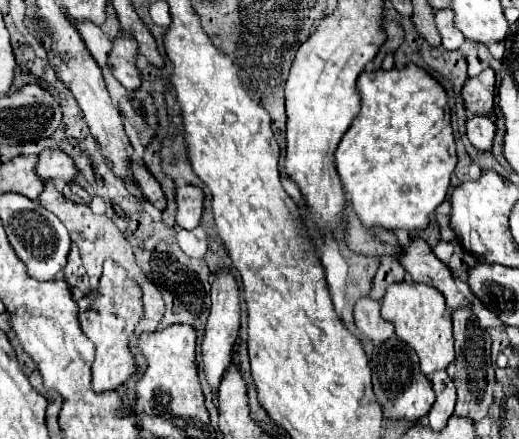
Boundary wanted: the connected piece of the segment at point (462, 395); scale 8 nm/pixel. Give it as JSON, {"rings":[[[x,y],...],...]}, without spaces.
{"rings":[[[459,307],[453,311],[453,335],[455,335],[455,361],[447,367],[447,373],[457,385],[455,415],[471,417],[475,423],[479,423],[483,417],[487,417],[487,411],[493,403],[495,371],[491,363],[491,337],[479,325],[479,319],[473,315],[469,307]]]}

